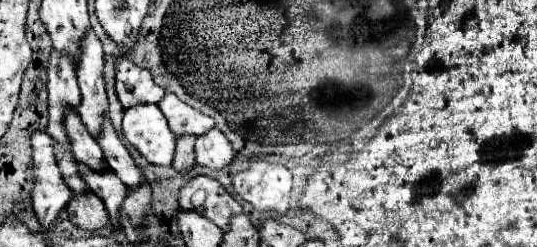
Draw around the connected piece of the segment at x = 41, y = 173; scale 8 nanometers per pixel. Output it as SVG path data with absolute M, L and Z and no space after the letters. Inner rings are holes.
M33 132L31 142L33 142L33 172L37 178L33 188L33 208L41 226L53 228L59 212L69 204L73 194L65 184L53 156L55 140L47 132Z

